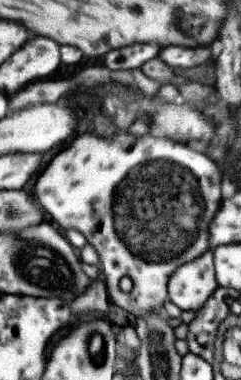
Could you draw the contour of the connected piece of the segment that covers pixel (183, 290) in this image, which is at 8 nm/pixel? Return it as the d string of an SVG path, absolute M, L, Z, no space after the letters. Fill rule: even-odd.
M210 250L171 273L167 282L167 299L181 311L196 312L216 287Z

